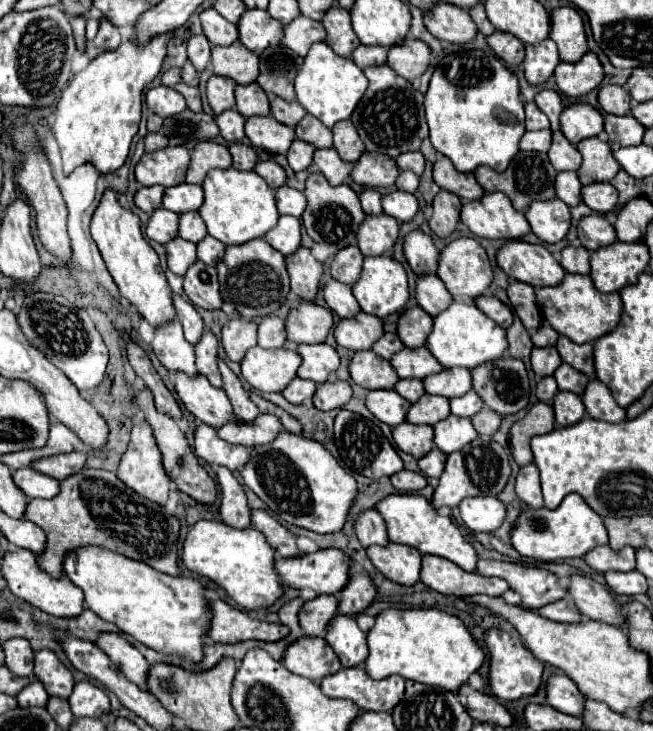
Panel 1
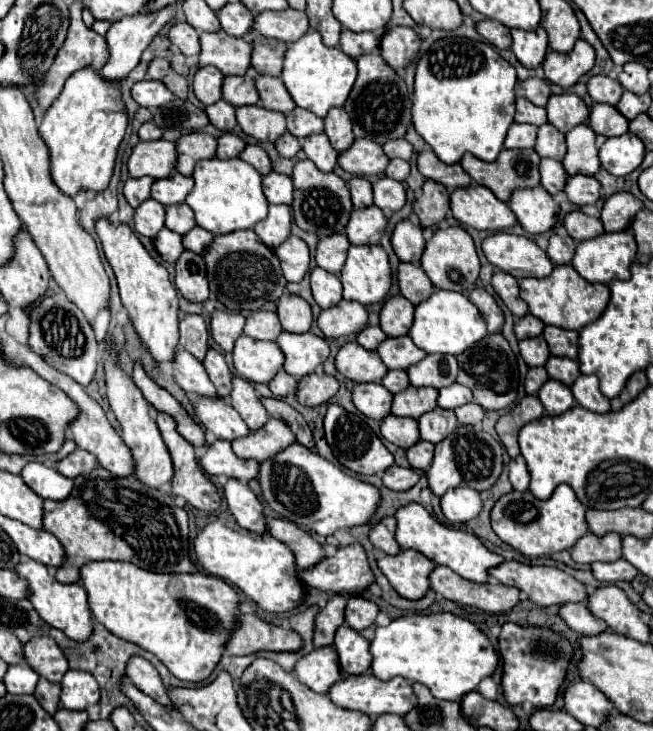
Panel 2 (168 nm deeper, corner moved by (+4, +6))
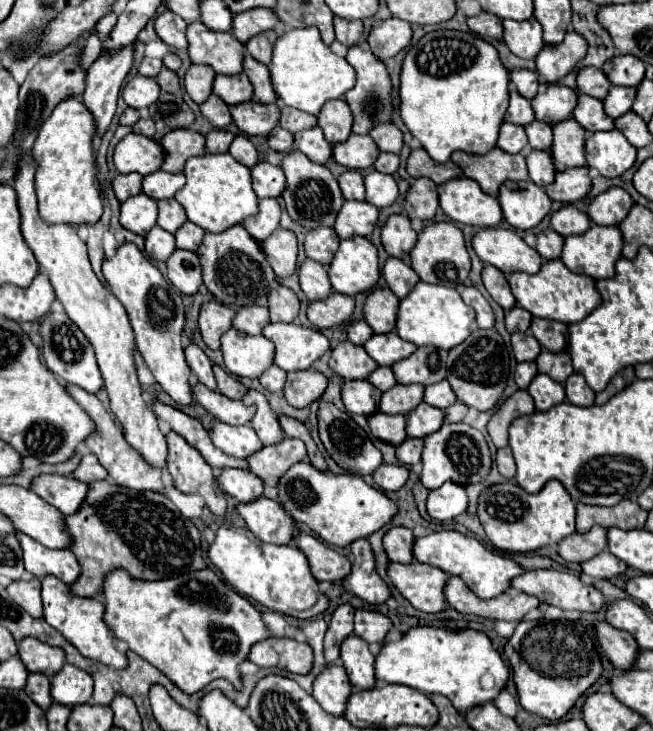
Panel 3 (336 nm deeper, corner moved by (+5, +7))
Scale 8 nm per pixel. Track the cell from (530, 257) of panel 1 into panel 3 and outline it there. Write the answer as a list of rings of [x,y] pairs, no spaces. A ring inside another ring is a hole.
[[[488,227],[480,229],[472,237],[472,249],[476,255],[494,267],[498,267],[502,273],[536,273],[540,271],[542,259],[536,253],[536,249],[528,247],[514,231],[500,229],[500,227]]]

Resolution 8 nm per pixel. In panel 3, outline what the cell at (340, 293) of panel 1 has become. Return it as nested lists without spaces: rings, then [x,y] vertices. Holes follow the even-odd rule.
[[[306,259],[306,261],[300,265],[300,269],[298,269],[298,277],[300,277],[300,287],[302,287],[302,291],[304,291],[304,295],[306,295],[310,301],[324,299],[324,297],[328,297],[328,293],[332,291],[332,285],[330,285],[326,267],[320,265],[318,261]]]

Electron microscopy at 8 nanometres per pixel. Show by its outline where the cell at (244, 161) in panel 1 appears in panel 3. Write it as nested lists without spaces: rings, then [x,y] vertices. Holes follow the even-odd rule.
[[[212,129],[206,133],[206,153],[226,153],[234,135],[224,129]]]

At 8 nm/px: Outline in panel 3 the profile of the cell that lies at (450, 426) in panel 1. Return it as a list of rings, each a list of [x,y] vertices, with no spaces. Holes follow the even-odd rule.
[[[420,403],[412,413],[406,415],[406,435],[408,437],[426,437],[440,429],[444,423],[444,413],[428,403]]]

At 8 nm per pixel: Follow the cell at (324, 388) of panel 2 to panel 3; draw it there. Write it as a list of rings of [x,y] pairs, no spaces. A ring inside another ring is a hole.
[[[314,369],[286,373],[284,397],[292,407],[308,407],[324,393],[326,385],[328,379]]]

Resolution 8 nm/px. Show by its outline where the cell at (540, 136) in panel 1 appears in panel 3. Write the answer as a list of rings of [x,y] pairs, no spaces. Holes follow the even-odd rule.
[[[502,123],[496,145],[506,153],[522,153],[524,147],[528,145],[524,127],[514,125],[514,123]]]

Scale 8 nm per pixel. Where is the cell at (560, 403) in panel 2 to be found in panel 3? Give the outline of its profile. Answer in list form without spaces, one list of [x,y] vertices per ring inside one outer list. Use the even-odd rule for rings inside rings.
[[[536,375],[532,383],[528,385],[528,393],[534,399],[534,405],[538,411],[546,411],[552,405],[558,405],[564,401],[566,393],[564,387],[556,381],[552,381],[548,375]]]

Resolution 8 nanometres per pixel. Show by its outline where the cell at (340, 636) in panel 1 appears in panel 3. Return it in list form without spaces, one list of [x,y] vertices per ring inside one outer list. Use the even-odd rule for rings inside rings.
[[[350,635],[342,643],[340,659],[342,659],[342,665],[344,665],[346,673],[348,673],[350,683],[356,689],[374,689],[376,687],[374,657],[372,657],[366,641],[362,641],[356,635]]]

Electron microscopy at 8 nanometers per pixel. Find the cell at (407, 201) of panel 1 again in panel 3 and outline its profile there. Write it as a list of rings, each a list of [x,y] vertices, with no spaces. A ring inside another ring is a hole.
[[[380,171],[368,173],[364,177],[364,187],[366,187],[366,201],[378,209],[392,205],[398,197],[398,185],[394,177]]]

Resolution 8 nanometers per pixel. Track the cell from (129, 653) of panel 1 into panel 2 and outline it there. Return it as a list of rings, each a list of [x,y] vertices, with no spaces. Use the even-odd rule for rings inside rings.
[[[129,658],[129,666],[127,666],[127,678],[147,696],[151,696],[155,702],[173,708],[171,700],[167,698],[167,690],[161,682],[159,672],[151,666],[151,662],[147,662],[145,658]]]

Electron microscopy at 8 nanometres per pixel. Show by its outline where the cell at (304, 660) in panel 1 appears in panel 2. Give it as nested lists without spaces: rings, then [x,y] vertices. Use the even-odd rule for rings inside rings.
[[[333,646],[313,650],[305,656],[301,656],[295,662],[293,674],[307,684],[311,690],[319,694],[327,694],[327,690],[343,678],[343,672],[339,668],[339,656]]]

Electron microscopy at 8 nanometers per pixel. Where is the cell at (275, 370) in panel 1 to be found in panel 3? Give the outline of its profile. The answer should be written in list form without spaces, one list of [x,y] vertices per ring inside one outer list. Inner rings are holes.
[[[230,327],[220,341],[226,371],[236,377],[260,377],[274,361],[274,345],[264,335],[246,335]]]

